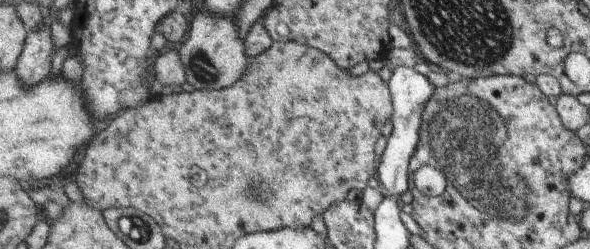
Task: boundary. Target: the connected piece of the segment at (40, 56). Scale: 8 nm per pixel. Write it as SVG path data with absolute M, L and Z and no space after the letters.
M49 20L37 30L29 31L24 50L19 58L18 78L24 86L36 86L44 82L52 70L52 58L58 49L54 49L54 42L50 36Z

